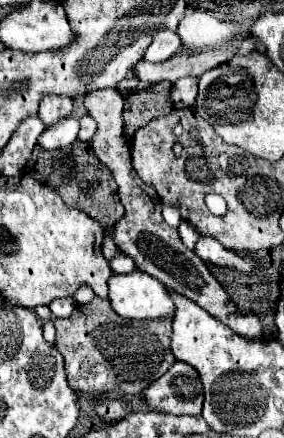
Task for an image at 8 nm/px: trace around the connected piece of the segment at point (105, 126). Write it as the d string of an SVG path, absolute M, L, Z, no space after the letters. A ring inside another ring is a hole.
M100 89L100 91L88 91L84 97L84 107L90 117L98 123L98 129L90 141L94 153L98 159L112 171L116 183L118 183L118 195L122 205L126 207L124 217L114 225L114 243L118 249L126 255L130 255L136 261L136 267L152 277L156 277L160 283L166 287L178 291L180 295L194 299L202 309L206 309L212 317L228 325L234 333L246 337L246 339L260 339L260 321L256 315L248 313L242 315L236 305L228 299L228 293L222 289L222 285L210 275L206 269L204 261L190 251L188 247L182 245L178 231L162 219L162 205L154 193L152 187L144 185L144 181L138 177L138 173L132 167L132 157L130 157L130 147L122 135L124 121L122 121L122 95L116 89Z

